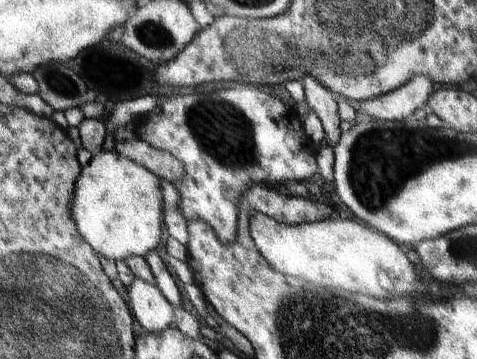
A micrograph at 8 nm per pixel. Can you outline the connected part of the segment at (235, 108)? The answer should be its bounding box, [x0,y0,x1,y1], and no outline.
[135,84,318,244]

